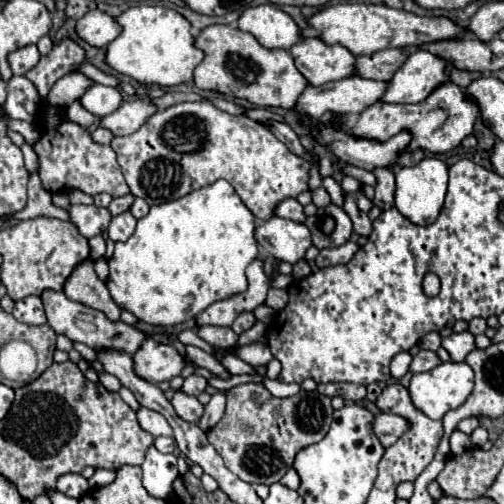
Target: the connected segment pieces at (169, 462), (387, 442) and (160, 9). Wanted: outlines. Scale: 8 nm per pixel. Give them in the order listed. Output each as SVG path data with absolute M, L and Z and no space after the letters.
M149 446L145 462L141 464L143 486L155 498L169 498L175 502L173 480L179 476L177 458L173 454L161 454L155 446Z
M379 412L373 418L373 434L381 440L381 446L389 448L393 442L399 440L399 436L409 428L409 424L405 422L405 418L397 416L397 414L385 414Z
M135 6L117 16L123 32L107 46L107 64L121 74L135 78L141 84L177 86L193 78L193 70L201 64L203 52L195 46L191 24L173 8L165 6Z

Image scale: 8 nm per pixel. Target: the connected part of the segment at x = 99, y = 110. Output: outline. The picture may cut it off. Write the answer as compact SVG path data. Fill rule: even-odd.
M93 84L83 96L81 96L81 104L83 108L87 108L91 114L103 118L113 114L121 104L123 104L123 96L117 88L111 86L101 86L101 84Z

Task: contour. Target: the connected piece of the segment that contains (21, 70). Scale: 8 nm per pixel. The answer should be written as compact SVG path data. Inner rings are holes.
M25 46L25 48L19 48L15 52L9 54L9 66L13 70L13 74L25 74L27 70L35 68L37 62L39 62L39 50L37 46Z

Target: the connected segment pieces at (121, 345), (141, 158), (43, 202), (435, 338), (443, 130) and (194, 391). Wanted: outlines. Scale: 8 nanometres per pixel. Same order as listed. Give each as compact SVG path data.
M47 290L45 294L41 294L43 304L45 304L45 314L47 314L47 324L57 332L57 334L65 334L67 338L71 338L73 342L81 342L87 344L89 348L93 348L95 352L101 350L115 350L115 352L127 352L127 354L135 354L143 340L147 338L147 334L143 330L139 330L137 326L125 324L121 320L109 320L105 314L101 314L99 310L93 310L85 304L73 302L69 298L65 298L63 292L51 292Z
M207 100L201 102L183 102L161 110L145 122L137 132L121 138L113 138L111 148L117 154L117 162L123 170L125 182L131 188L131 194L143 198L147 204L163 204L177 200L201 186L209 186L215 180L227 180L235 192L241 196L245 206L259 220L269 220L273 208L285 198L297 198L301 192L309 190L309 162L291 154L289 148L279 142L261 122L255 122L247 116L231 116Z
M31 174L31 178L29 178L29 202L23 210L19 210L17 214L11 214L9 220L11 218L13 220L29 220L29 218L37 218L37 216L53 216L59 220L69 220L69 212L53 206L51 194L47 190L43 190L39 176Z
M433 332L433 334L425 334L419 342L419 348L425 348L425 350L437 350L441 346L441 336L439 332Z
M445 82L441 84L425 102L419 104L387 104L387 102L375 102L367 110L359 114L359 120L353 126L353 134L359 138L373 138L373 140L389 140L401 130L409 130L413 134L409 150L423 148L433 154L443 154L461 144L465 136L473 132L473 124L479 116L479 106L473 100L467 100L465 92L453 84Z
M193 374L193 376L185 378L185 382L183 382L183 388L181 388L181 390L183 390L185 394L199 396L205 388L207 388L207 380L205 380L203 376L199 376L199 374Z

